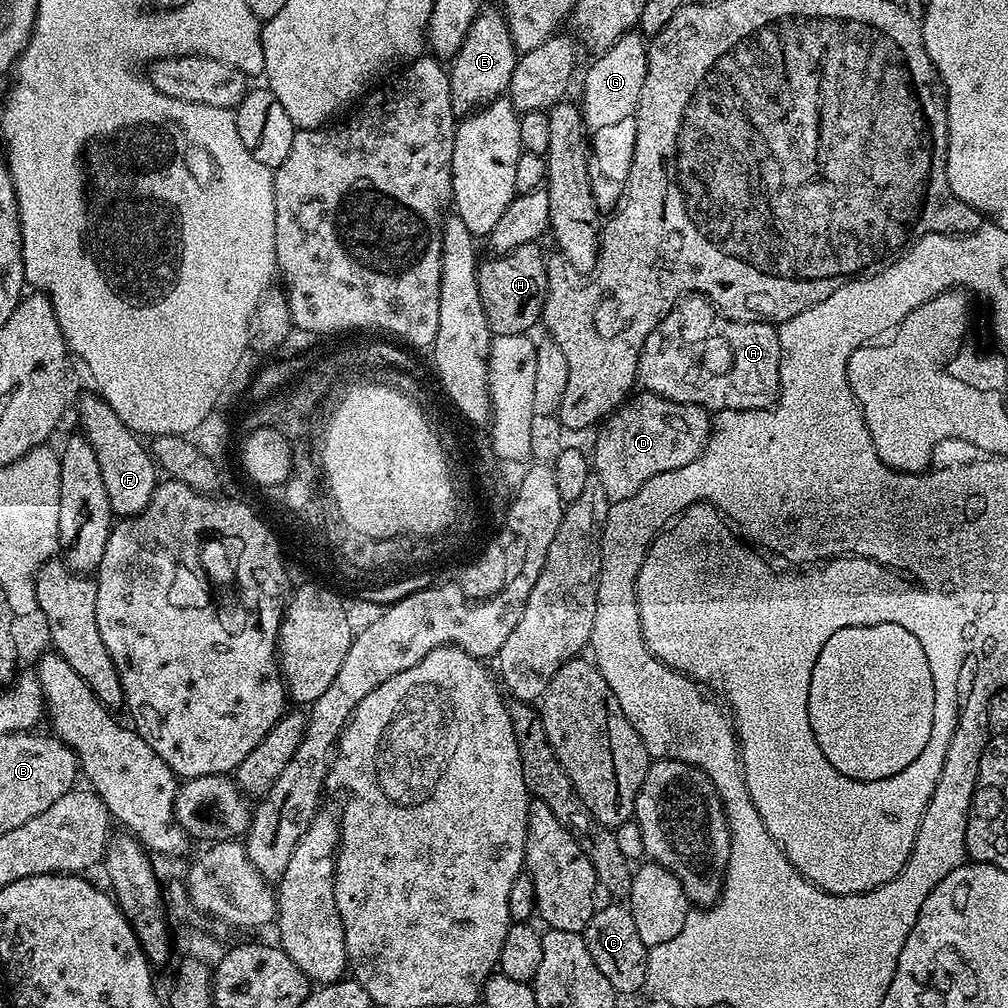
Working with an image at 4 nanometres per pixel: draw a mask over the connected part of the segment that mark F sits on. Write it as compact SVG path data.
M99 394L82 397L76 404L76 412L80 415L81 426L84 427L82 429L84 439L90 442L94 454L98 454L102 482L106 485L106 498L113 513L123 518L136 516L142 510L146 510L158 483L158 465L153 460L145 441L124 425L122 418L114 414L114 410Z

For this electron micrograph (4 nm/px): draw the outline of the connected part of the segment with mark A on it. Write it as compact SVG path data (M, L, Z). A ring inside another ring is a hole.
M689 294L679 300L676 301L676 305L668 311L666 314L666 318L663 320L659 326L656 327L654 338L646 341L644 344L644 351L640 357L640 371L638 373L638 380L641 385L649 392L655 392L658 396L668 396L670 392L671 399L677 400L680 404L697 404L698 406L702 406L703 408L707 408L709 410L715 410L716 412L721 412L722 410L726 410L729 408L730 410L754 410L755 408L770 408L773 404L776 403L776 397L780 395L780 333L777 331L773 325L762 321L762 320L731 320L729 316L724 315L723 312L719 311L715 304L712 303L711 300L699 295L699 294Z

